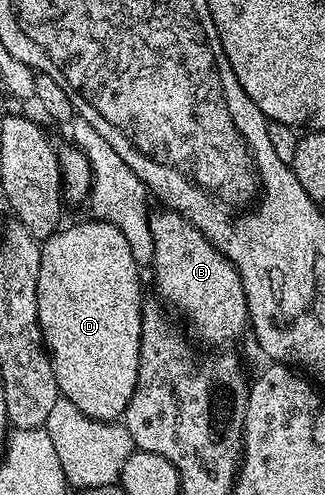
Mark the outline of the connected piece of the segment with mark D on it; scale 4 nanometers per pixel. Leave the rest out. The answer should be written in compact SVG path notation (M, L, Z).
M90 222L64 226L42 244L41 269L37 277L37 317L60 396L73 401L81 413L110 423L122 420L137 385L145 294L139 284L141 264L133 257L121 229L108 223Z

